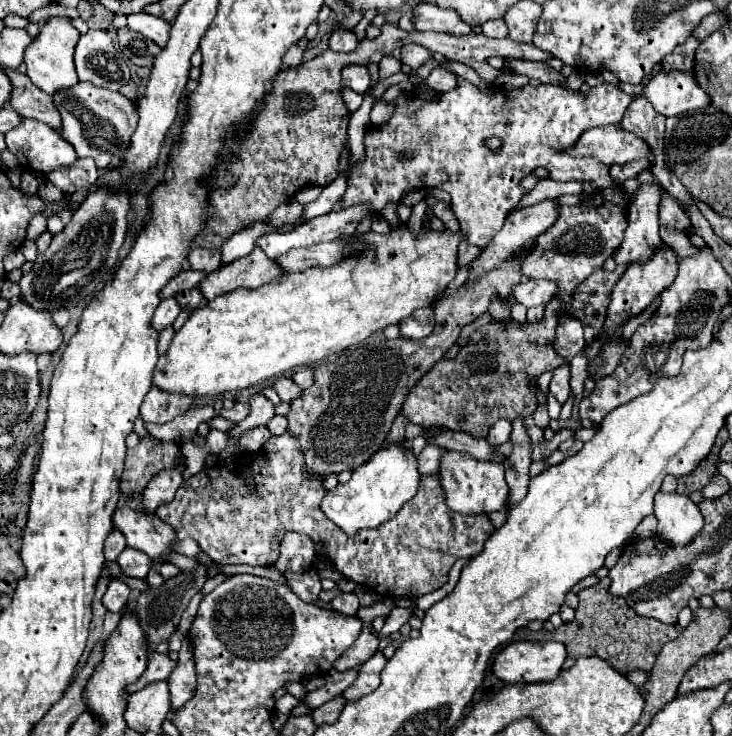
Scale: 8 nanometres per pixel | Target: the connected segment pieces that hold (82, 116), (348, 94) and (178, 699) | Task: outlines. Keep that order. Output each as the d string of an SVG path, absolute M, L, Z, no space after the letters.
M77 83L55 91L53 105L57 105L61 115L61 135L73 145L79 157L93 157L99 169L113 167L113 163L123 161L139 119L135 107L131 107L131 101L125 95L91 83Z
M343 87L343 101L345 101L345 105L347 105L347 109L353 113L353 111L357 111L359 107L361 107L361 103L363 103L363 95L359 95L359 93L355 93L355 91L351 91L349 87Z
M183 641L183 647L179 651L179 661L173 673L167 679L169 683L169 699L171 699L171 711L179 709L187 699L191 699L196 689L196 673L194 659L191 659L191 647L187 641Z

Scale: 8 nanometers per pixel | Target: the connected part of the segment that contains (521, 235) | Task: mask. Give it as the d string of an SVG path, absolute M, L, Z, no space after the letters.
M543 199L535 205L511 211L507 223L499 231L499 235L495 235L495 239L491 241L491 247L485 247L481 255L473 261L471 279L495 267L495 263L505 259L509 251L517 251L523 243L531 243L535 235L545 233L555 223L557 217L559 217L557 199Z

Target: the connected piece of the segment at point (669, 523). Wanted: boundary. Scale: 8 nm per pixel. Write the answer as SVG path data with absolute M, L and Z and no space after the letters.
M659 491L655 495L655 517L659 521L657 535L669 545L689 545L705 525L699 507L679 493Z

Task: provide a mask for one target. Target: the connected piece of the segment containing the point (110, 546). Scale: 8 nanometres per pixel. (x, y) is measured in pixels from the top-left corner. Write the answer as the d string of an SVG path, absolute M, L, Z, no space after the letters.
M113 529L113 531L107 535L107 539L105 539L105 549L103 549L105 559L107 559L107 561L115 561L125 547L127 547L127 545L125 545L123 533L117 531L117 529Z

